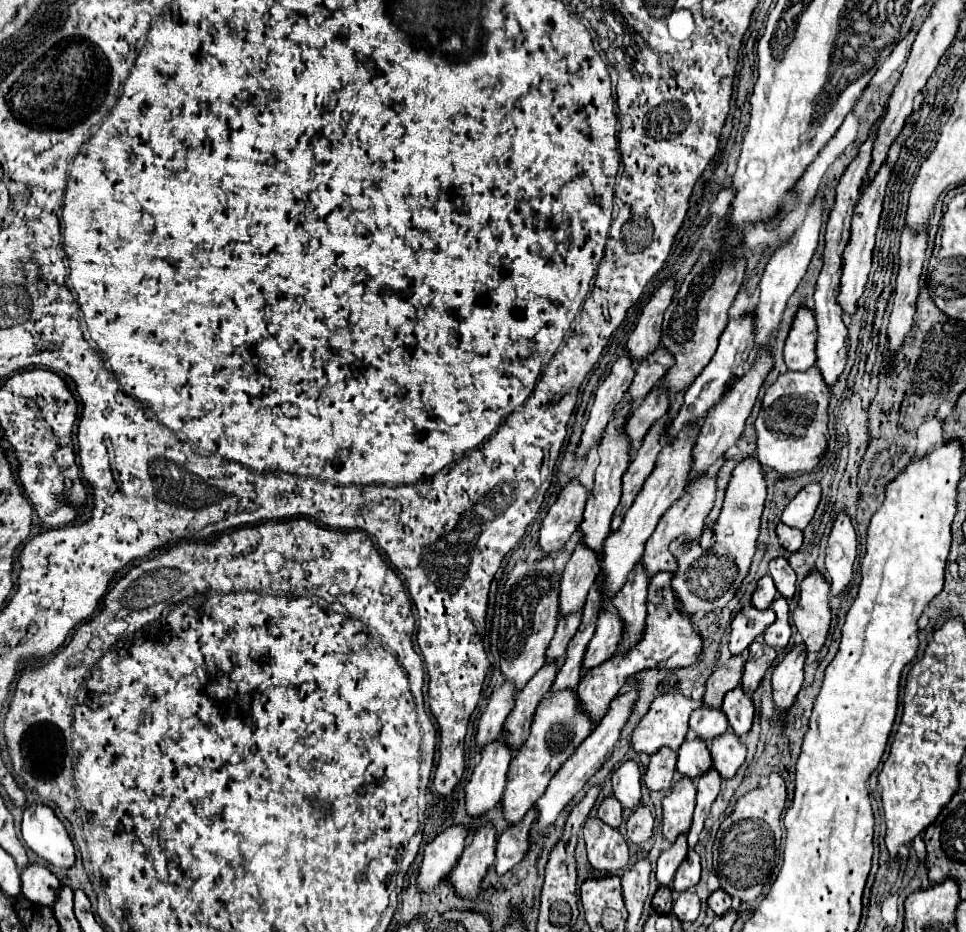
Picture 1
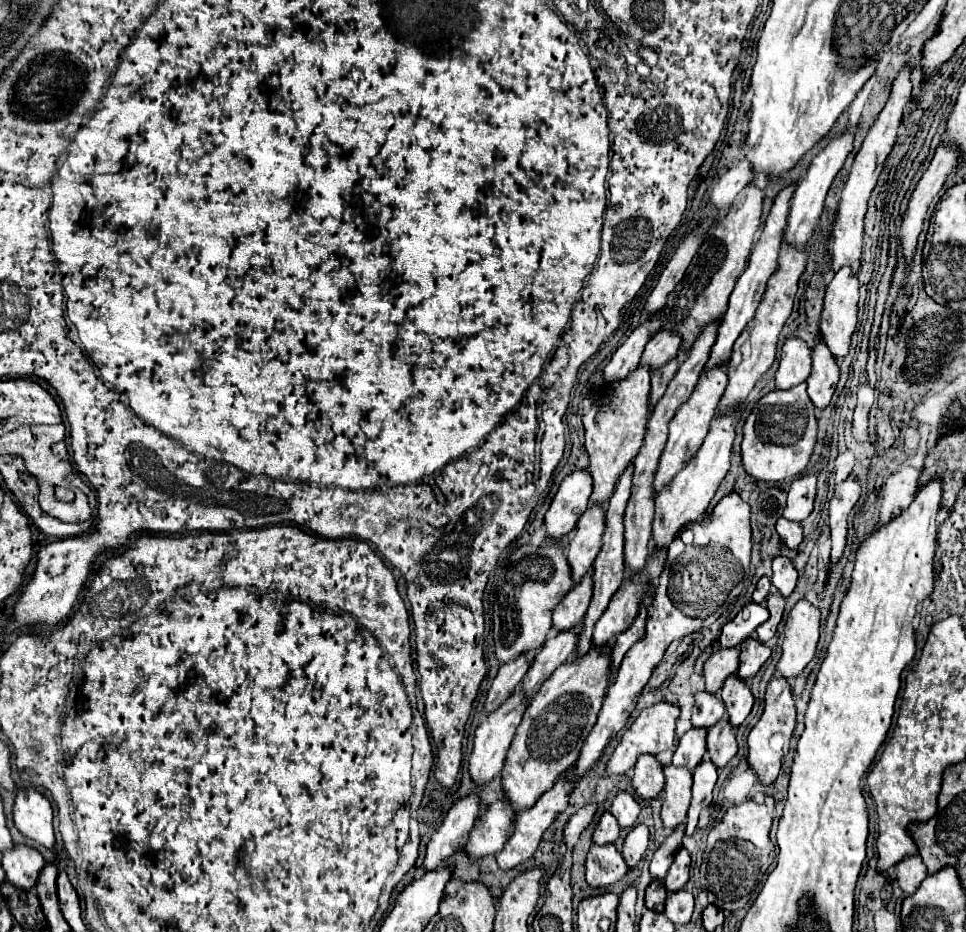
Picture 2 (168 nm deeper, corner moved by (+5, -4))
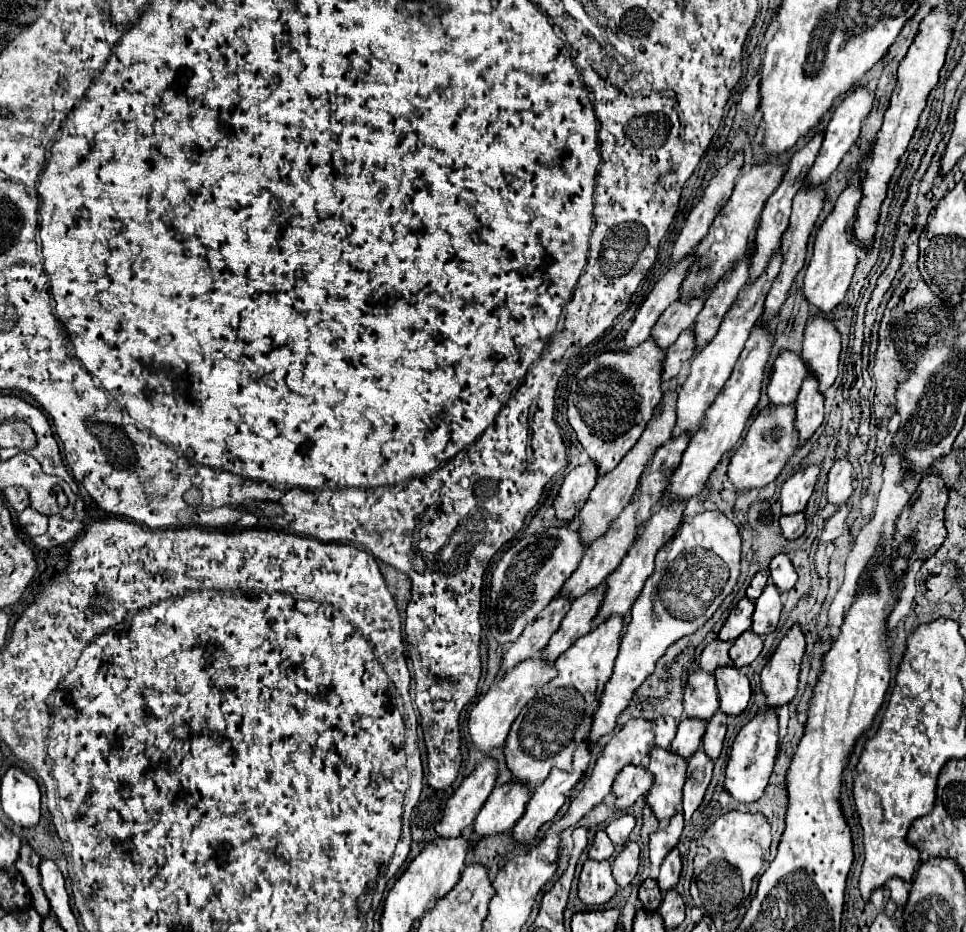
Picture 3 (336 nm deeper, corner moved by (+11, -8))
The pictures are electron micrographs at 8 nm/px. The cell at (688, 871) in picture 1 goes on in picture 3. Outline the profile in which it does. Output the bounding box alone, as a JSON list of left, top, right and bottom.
[657,849,681,891]

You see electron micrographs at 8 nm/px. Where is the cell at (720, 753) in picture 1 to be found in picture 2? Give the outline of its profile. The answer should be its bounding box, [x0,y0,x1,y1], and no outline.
[707,717,737,769]

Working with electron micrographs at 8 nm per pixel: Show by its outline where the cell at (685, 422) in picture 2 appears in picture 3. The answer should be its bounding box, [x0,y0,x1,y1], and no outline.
[673,249,783,437]

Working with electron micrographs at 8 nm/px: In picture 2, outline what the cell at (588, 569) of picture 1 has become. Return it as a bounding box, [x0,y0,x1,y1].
[567,505,603,585]

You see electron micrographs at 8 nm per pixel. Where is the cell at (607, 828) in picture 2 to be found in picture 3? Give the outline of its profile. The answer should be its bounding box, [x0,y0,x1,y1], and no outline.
[589,831,615,861]

